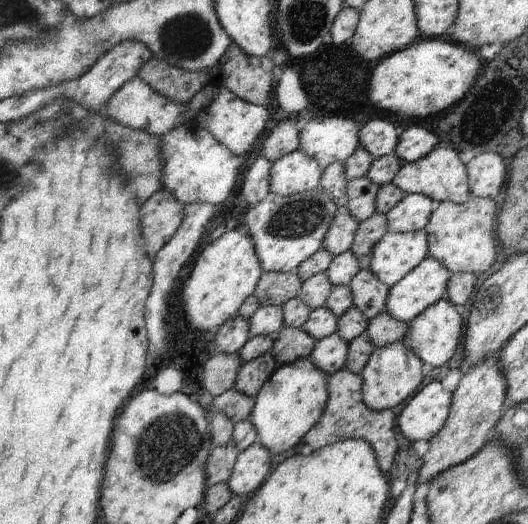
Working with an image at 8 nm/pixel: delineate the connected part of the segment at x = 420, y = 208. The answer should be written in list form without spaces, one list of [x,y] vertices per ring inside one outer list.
[[[408,194],[385,216],[388,232],[415,232],[424,230],[432,212],[439,206],[438,200],[422,194]]]

